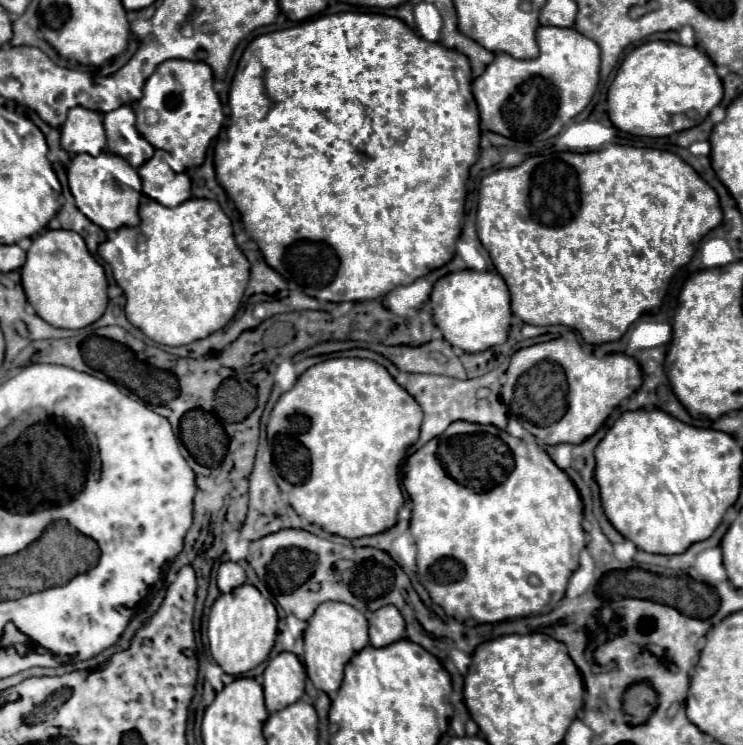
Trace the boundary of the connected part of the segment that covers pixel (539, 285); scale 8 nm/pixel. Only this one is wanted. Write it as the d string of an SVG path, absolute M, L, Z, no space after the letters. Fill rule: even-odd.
M612 144L596 152L560 152L550 160L542 156L532 156L514 168L500 168L492 174L484 176L480 182L480 202L478 202L478 218L476 230L482 246L488 250L490 258L498 274L506 280L510 296L512 296L512 312L532 326L550 326L564 324L572 330L578 330L588 344L604 344L614 342L624 336L624 332L646 312L656 310L668 290L670 278L682 268L696 252L698 242L714 230L722 222L722 210L718 202L718 194L698 176L698 172L686 164L678 154L656 150L656 148L634 148Z

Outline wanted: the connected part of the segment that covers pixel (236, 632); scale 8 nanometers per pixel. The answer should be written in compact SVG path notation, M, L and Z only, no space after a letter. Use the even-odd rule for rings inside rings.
M242 584L228 594L220 594L210 610L208 640L212 658L226 674L244 674L262 664L276 640L278 614L274 604L264 598L252 584Z

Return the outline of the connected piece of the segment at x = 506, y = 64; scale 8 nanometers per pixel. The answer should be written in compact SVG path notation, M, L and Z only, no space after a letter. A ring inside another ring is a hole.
M540 26L536 30L536 42L540 46L538 58L516 60L510 54L496 54L494 62L472 82L472 92L478 102L482 124L500 136L518 142L540 142L556 136L574 116L578 116L592 100L598 86L600 72L600 52L594 40L582 36L574 28Z

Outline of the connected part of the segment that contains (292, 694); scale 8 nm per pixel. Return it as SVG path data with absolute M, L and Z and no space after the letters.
M280 652L264 670L264 696L268 712L282 710L304 694L304 664L292 652Z

